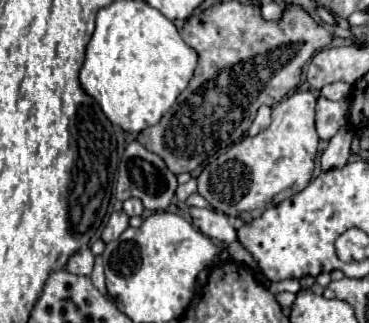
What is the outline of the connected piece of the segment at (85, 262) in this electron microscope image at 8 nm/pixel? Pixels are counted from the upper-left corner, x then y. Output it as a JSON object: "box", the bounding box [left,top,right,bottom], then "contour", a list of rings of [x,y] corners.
{"box":[67,248,95,276],"contour":[[[89,248],[79,250],[79,252],[77,252],[77,254],[73,254],[73,258],[69,260],[67,270],[69,270],[71,274],[91,276],[91,272],[93,272],[93,260],[95,260],[95,256],[93,256],[93,252],[91,252]]]}

